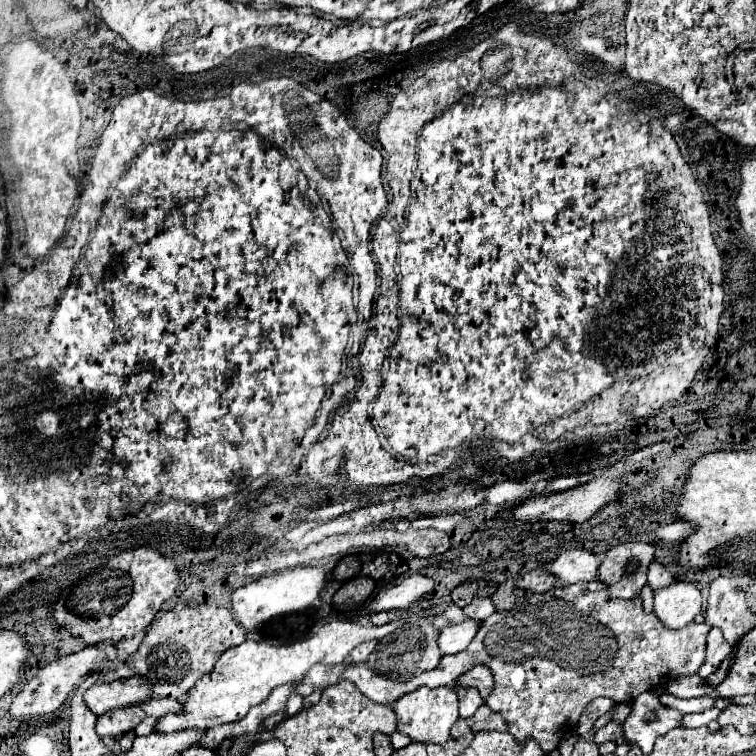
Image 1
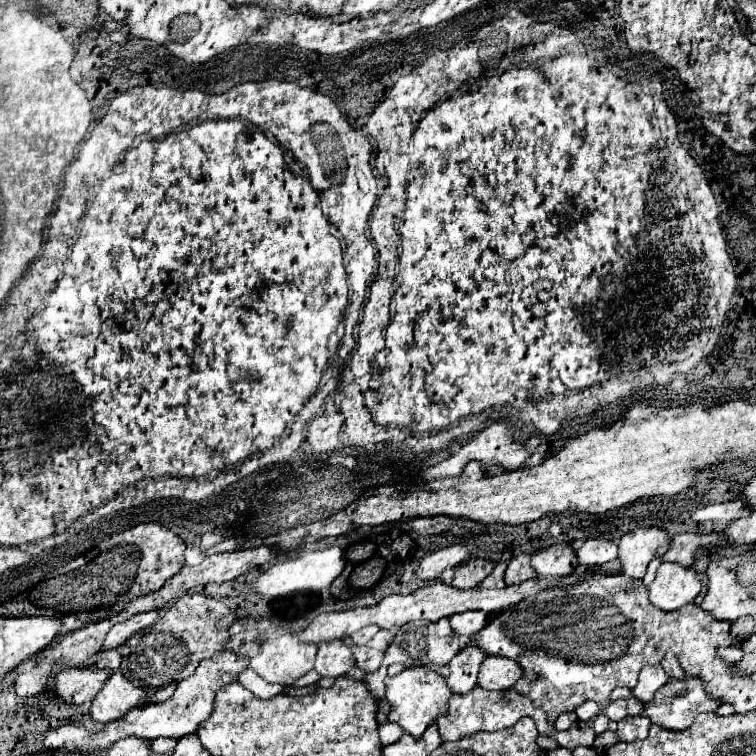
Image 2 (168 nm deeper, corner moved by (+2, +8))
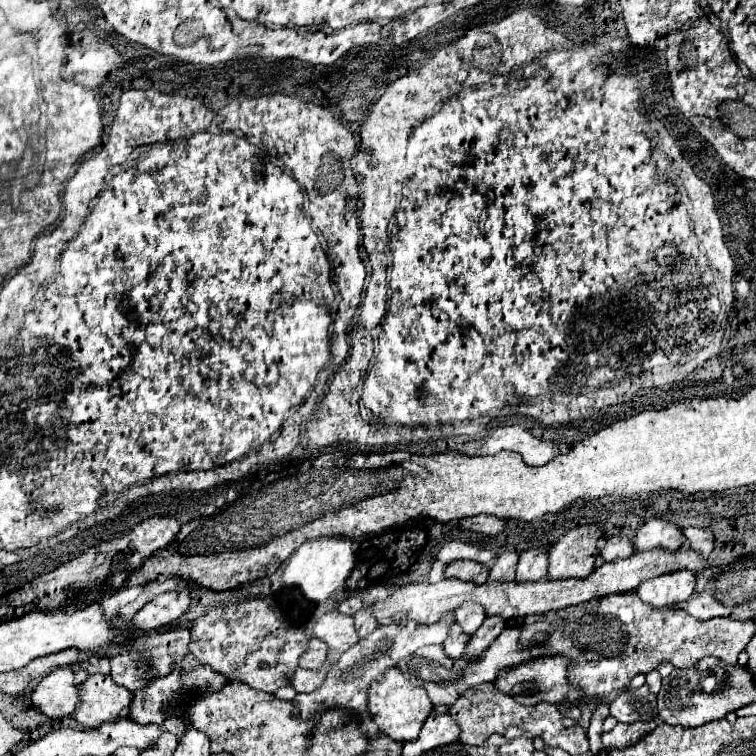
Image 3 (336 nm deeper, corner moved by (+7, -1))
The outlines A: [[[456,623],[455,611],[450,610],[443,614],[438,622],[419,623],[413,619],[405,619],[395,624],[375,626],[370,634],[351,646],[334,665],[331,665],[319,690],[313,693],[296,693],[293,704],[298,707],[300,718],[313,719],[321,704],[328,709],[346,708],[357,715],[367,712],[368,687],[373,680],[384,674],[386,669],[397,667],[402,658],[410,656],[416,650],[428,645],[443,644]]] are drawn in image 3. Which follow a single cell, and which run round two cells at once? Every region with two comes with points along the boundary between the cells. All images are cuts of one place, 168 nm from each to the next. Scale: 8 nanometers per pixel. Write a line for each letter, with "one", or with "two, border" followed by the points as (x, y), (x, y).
A: one

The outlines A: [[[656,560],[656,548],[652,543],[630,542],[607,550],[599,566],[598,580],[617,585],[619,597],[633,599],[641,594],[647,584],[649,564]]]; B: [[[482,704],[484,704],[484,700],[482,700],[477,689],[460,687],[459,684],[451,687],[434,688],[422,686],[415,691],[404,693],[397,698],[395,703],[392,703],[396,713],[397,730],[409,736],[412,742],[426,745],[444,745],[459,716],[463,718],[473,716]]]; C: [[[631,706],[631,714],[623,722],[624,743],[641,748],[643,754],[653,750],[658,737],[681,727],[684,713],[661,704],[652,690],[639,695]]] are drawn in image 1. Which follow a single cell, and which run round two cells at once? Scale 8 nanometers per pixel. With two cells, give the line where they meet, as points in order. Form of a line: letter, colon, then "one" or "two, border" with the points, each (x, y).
A: one
B: two, border (454, 686), (457, 701), (459, 715)
C: one

